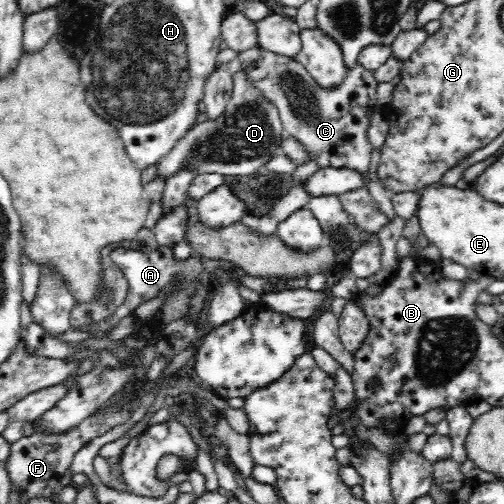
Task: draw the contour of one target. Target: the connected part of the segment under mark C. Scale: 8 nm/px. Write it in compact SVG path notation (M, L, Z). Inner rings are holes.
M260 46L240 50L237 55L240 60L240 71L244 71L248 83L256 87L262 98L270 101L278 109L278 116L285 134L297 138L307 148L311 159L315 157L320 168L354 169L366 180L368 166L370 166L370 154L372 154L366 130L368 130L370 114L377 108L376 87L380 83L376 80L373 71L362 65L356 65L347 71L346 78L337 89L328 90L318 86L318 83L295 57L277 55Z

